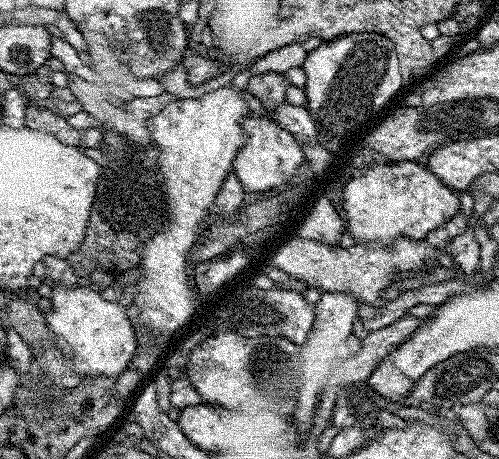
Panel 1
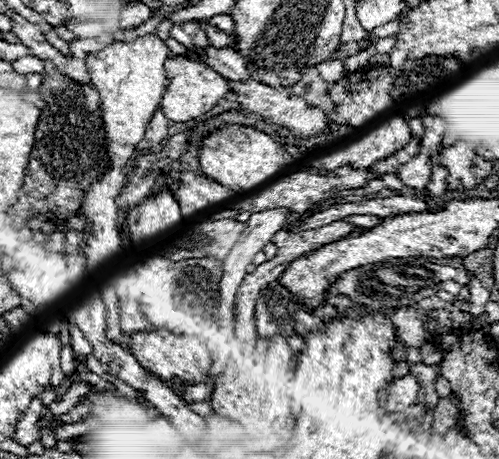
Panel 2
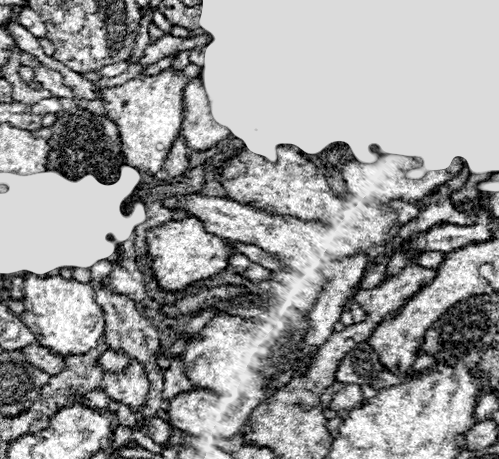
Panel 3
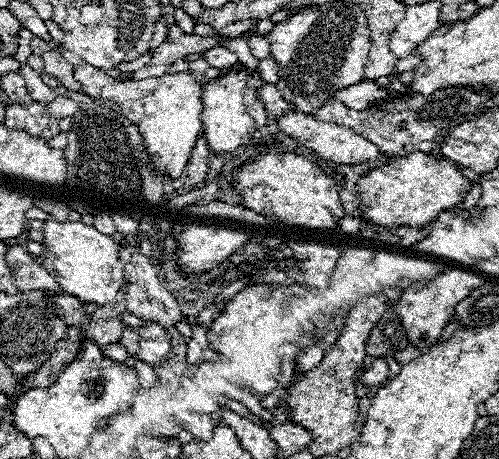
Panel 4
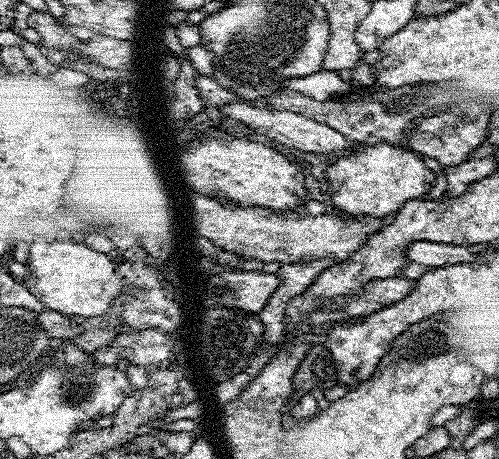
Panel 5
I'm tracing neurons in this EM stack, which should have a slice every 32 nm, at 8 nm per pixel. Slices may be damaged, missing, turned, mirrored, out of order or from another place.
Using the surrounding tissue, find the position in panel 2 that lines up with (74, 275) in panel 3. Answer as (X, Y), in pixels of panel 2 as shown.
(50, 238)

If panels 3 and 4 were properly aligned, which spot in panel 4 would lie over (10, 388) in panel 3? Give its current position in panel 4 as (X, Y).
(24, 337)

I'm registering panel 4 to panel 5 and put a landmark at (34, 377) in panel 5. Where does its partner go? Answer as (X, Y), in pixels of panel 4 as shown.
(55, 371)

